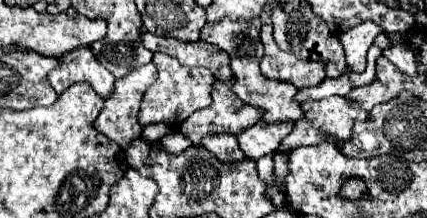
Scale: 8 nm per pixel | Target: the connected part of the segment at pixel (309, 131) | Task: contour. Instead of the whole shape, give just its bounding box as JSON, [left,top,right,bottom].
[280,97,370,151]

